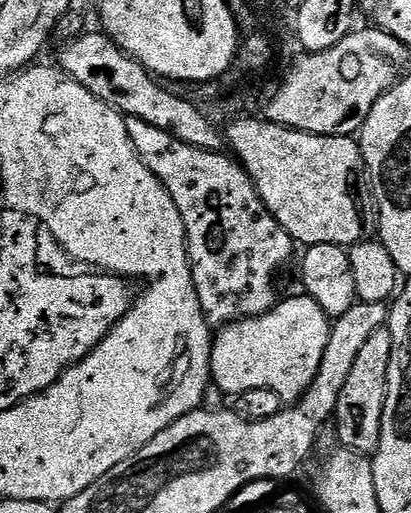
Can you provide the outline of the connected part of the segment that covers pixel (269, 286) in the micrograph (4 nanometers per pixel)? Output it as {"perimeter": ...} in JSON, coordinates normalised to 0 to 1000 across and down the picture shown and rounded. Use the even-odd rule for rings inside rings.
{"perimeter":[[[311,228],[307,238],[314,271],[333,302],[353,326],[382,341],[401,372],[411,372],[421,396],[431,396],[431,411],[440,411],[440,427],[455,444],[455,501],[465,509],[479,583],[489,583],[504,632],[540,637],[562,626],[623,618],[655,606],[674,593],[669,538],[676,536],[679,522],[706,505],[713,472],[684,435],[674,435],[669,421],[645,404],[591,324],[560,304],[540,306],[540,296],[511,298],[460,287],[460,279],[440,279],[440,271],[421,271],[421,263],[401,263],[401,255],[382,255],[382,248],[331,228]]]}

